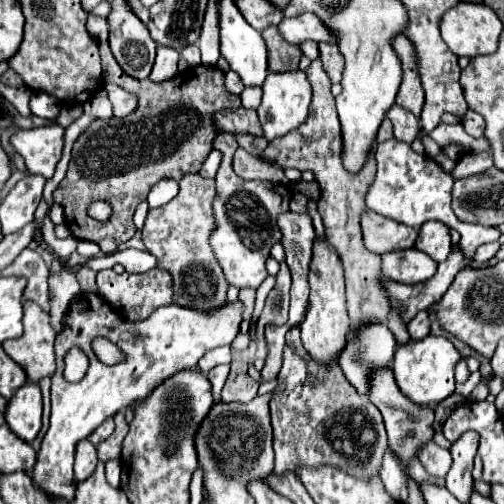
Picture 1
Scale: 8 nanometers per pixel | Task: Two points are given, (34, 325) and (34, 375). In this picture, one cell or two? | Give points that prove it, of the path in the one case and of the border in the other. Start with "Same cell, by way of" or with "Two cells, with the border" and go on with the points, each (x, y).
Same cell, by way of (35, 350)

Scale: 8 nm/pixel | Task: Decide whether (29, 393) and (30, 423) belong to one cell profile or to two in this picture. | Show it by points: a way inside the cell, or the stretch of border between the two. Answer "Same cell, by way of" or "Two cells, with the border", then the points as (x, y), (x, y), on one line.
Same cell, by way of (30, 408)

